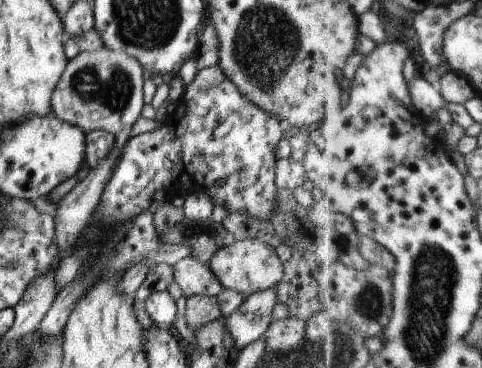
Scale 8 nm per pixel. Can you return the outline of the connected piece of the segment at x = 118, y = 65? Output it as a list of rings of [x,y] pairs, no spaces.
[[[105,46],[96,52],[80,52],[74,60],[68,61],[56,84],[52,113],[62,122],[79,126],[86,134],[102,130],[116,136],[141,118],[142,86],[146,77],[140,61],[124,52],[108,50]]]

